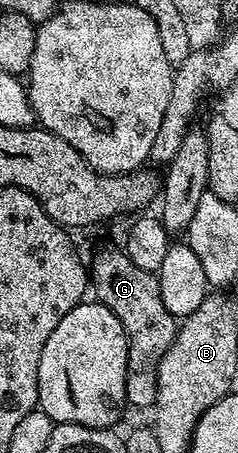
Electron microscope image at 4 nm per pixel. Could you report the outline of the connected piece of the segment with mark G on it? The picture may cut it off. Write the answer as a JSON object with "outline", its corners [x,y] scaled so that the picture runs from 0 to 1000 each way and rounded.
{"outline":[[[496,545],[420,552],[399,563],[395,578],[374,578],[370,611],[412,671],[454,678],[454,687],[471,687],[487,704],[504,704],[529,733],[538,821],[521,863],[534,896],[567,894],[580,903],[643,905],[672,797],[689,792],[706,766],[723,766],[752,722],[752,711],[714,693],[706,678],[689,678],[689,660],[672,660],[664,605],[605,598],[605,589],[571,589],[525,547]]]}

